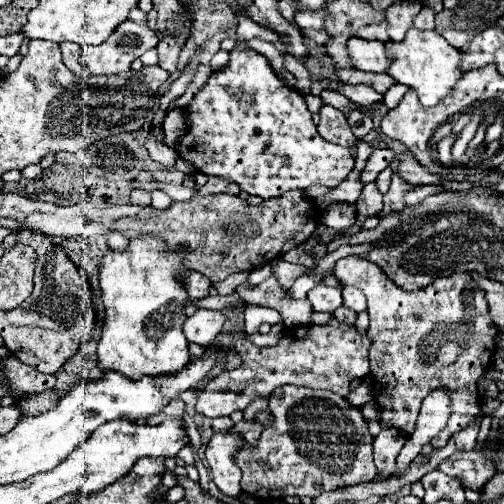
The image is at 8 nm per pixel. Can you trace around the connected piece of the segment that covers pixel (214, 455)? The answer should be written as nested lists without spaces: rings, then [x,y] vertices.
[[[215,432],[213,438],[207,444],[205,458],[211,468],[213,482],[217,488],[231,498],[239,498],[241,494],[241,470],[237,470],[237,464],[233,460],[233,454],[241,448],[243,438],[239,434],[231,432]]]

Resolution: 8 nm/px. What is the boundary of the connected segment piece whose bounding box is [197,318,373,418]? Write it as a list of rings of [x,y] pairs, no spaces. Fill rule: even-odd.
[[[331,318],[325,326],[301,326],[287,328],[283,338],[275,346],[255,346],[247,338],[233,338],[229,350],[241,356],[241,366],[231,372],[221,372],[209,380],[207,388],[197,398],[197,414],[207,418],[231,416],[235,410],[245,410],[255,398],[269,398],[279,386],[307,386],[325,388],[339,396],[351,392],[353,378],[369,376],[369,348],[373,340],[359,332],[353,324]]]

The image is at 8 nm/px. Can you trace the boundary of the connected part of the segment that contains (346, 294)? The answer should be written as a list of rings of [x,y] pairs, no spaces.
[[[345,286],[343,288],[343,304],[355,312],[363,312],[367,308],[367,300],[365,294],[359,288],[353,286]]]

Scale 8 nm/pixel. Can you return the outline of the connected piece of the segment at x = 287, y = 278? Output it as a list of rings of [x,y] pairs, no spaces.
[[[277,260],[277,264],[273,266],[273,272],[279,280],[279,284],[285,284],[285,288],[289,288],[301,274],[305,274],[305,266],[299,266],[299,264],[289,264],[285,260]]]

